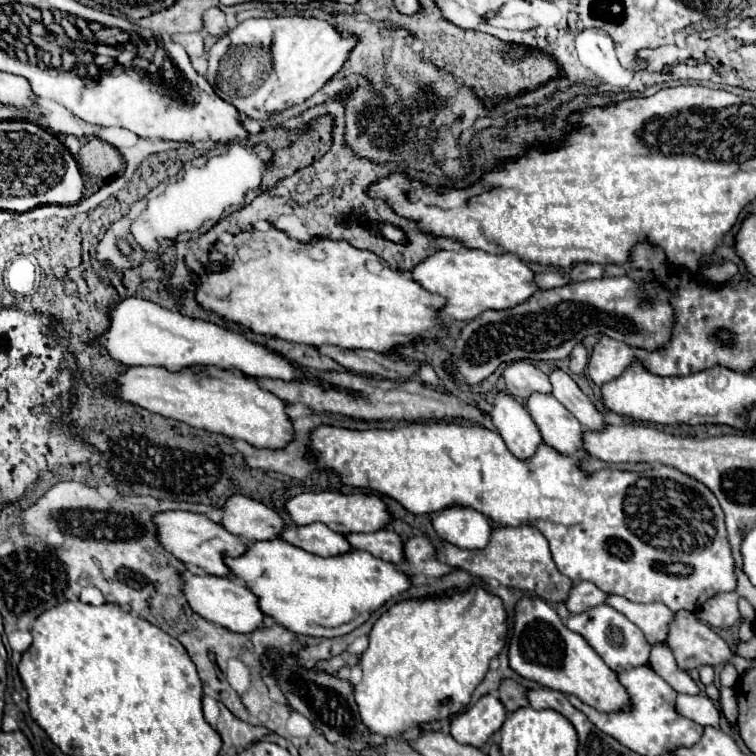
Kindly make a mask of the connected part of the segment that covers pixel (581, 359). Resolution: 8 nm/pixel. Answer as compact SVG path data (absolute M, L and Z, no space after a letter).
M578 343L576 347L574 347L574 351L572 351L572 355L570 355L570 373L576 373L576 375L580 375L582 371L584 371L584 367L586 367L586 363L588 363L588 353L586 353L586 349L582 347L582 343Z

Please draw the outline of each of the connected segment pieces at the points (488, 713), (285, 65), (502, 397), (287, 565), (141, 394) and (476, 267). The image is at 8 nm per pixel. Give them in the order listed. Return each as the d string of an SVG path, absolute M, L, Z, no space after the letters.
M484 695L476 705L452 719L450 733L458 743L482 747L504 723L506 707L496 695Z
M314 17L248 19L212 45L206 79L220 99L250 119L266 121L312 97L340 71L354 45L354 35L346 39L326 21Z
M500 393L494 401L490 417L512 455L518 459L530 459L536 453L542 443L540 429L532 421L526 407L522 407L512 395Z
M274 539L268 543L256 541L254 545L250 545L246 555L242 555L240 559L226 559L226 563L232 575L242 579L246 587L260 597L260 609L268 617L276 619L276 623L288 627L290 631L296 631L300 635L312 635L312 637L340 637L354 631L378 607L382 607L392 597L404 593L412 585L410 577L404 571L366 551L354 549L350 553L336 555L336 557L320 557L296 545L290 545L284 539Z
M130 367L130 371L124 373L124 379L118 379L118 383L120 397L128 399L128 403L140 403L140 407L152 413L164 415L196 429L206 429L230 439L242 439L262 449L284 449L294 439L294 427L290 417L286 415L286 403L274 393L262 389L256 379L248 379L240 373L216 371L216 367L200 367L200 371L180 371L180 375L176 375L164 371L164 367Z
M468 249L466 253L438 251L432 259L426 259L412 271L414 279L430 293L438 293L448 299L442 315L450 315L458 321L472 321L486 309L504 311L526 303L540 287L534 281L534 271L516 255L492 255L482 249Z

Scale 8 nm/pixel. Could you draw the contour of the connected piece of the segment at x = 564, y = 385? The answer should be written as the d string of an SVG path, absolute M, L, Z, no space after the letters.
M554 369L550 373L552 383L552 395L590 431L602 431L606 429L606 415L596 409L596 405L580 391L580 387L574 383L574 379L562 371Z

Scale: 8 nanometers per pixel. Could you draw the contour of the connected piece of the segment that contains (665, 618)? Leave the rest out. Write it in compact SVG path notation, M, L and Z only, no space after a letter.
M610 595L608 605L624 613L632 623L636 623L650 643L662 643L668 637L668 627L674 621L674 611L662 603L632 603L626 597Z

